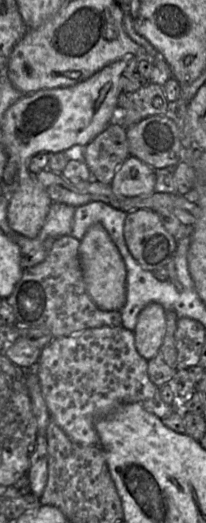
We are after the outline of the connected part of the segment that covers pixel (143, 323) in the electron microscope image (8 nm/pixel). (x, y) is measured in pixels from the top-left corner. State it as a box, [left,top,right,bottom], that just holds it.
[135,303,166,361]

